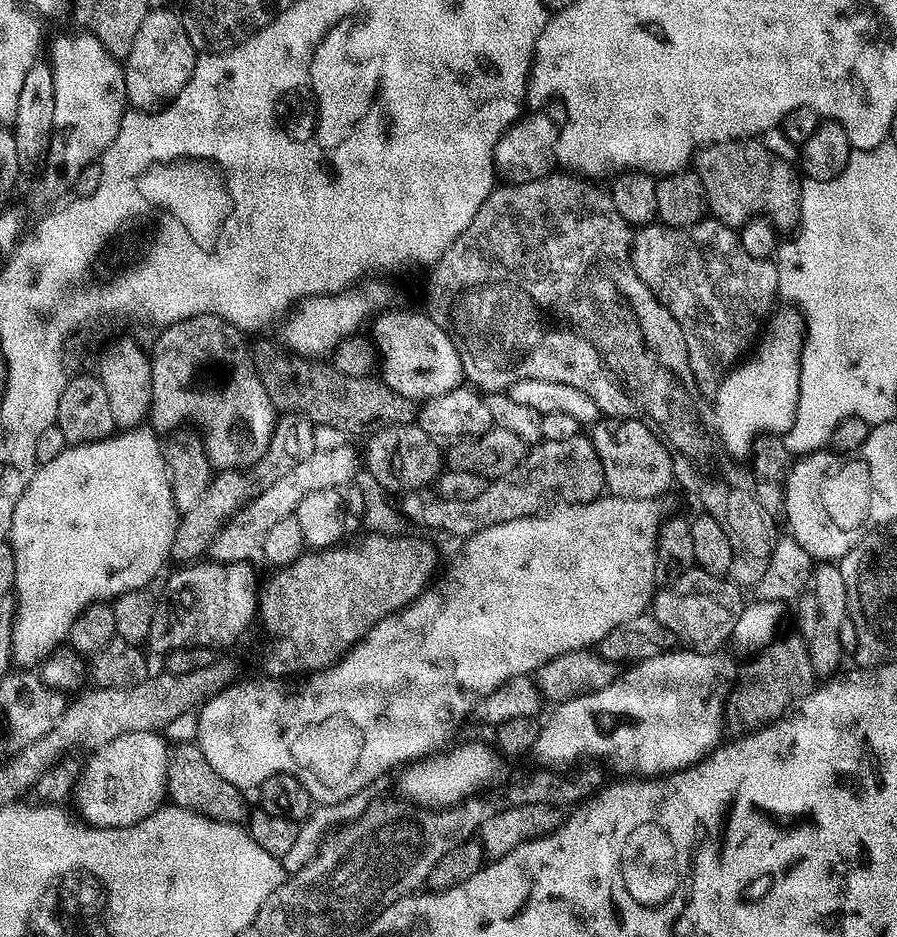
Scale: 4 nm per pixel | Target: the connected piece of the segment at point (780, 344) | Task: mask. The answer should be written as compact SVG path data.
M799 311L778 312L767 321L751 355L737 363L720 381L714 397L720 437L724 449L733 458L747 457L761 437L765 434L783 434L796 420L806 324Z

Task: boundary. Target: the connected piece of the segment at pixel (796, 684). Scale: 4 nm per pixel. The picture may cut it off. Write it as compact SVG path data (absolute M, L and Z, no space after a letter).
M799 634L788 636L785 640L777 639L767 651L757 655L755 660L756 664L748 668L752 677L742 681L740 688L731 689L728 702L724 706L727 731L732 731L731 735L736 738L749 736L757 728L763 728L764 725L781 719L797 701L807 696L818 684L816 671L810 666L808 646Z

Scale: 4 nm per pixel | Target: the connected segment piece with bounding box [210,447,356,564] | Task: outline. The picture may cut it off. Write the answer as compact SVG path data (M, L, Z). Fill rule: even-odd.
M324 448L314 451L310 458L298 462L294 470L282 474L274 486L266 486L258 498L254 498L244 508L239 508L224 524L224 529L216 536L210 549L213 561L232 564L235 560L251 561L251 556L259 557L264 551L266 533L282 518L293 515L296 507L302 502L306 494L316 490L343 489L351 485L356 476L356 452L352 448ZM344 484L344 485L343 485Z

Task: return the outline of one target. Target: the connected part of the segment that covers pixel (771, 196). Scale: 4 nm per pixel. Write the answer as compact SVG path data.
M759 139L723 140L717 144L707 144L697 151L694 170L698 178L702 178L708 199L708 212L728 228L739 230L746 222L757 218L770 221L781 233L791 233L799 225L801 177L789 161L778 158L778 154L770 154L770 150L766 150Z

